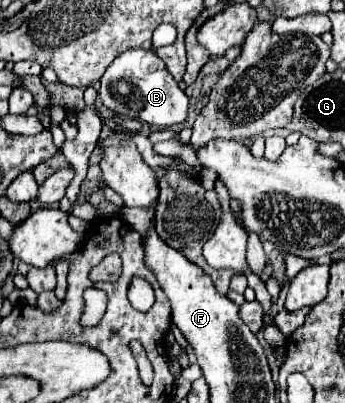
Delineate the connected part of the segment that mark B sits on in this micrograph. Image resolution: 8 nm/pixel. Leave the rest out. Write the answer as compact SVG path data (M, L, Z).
M145 49L123 51L109 65L109 69L105 71L99 83L101 83L99 97L103 105L117 115L139 119L159 127L169 127L187 119L189 99L179 89L177 81L169 75L169 71L165 69L165 63L153 51L145 51Z

